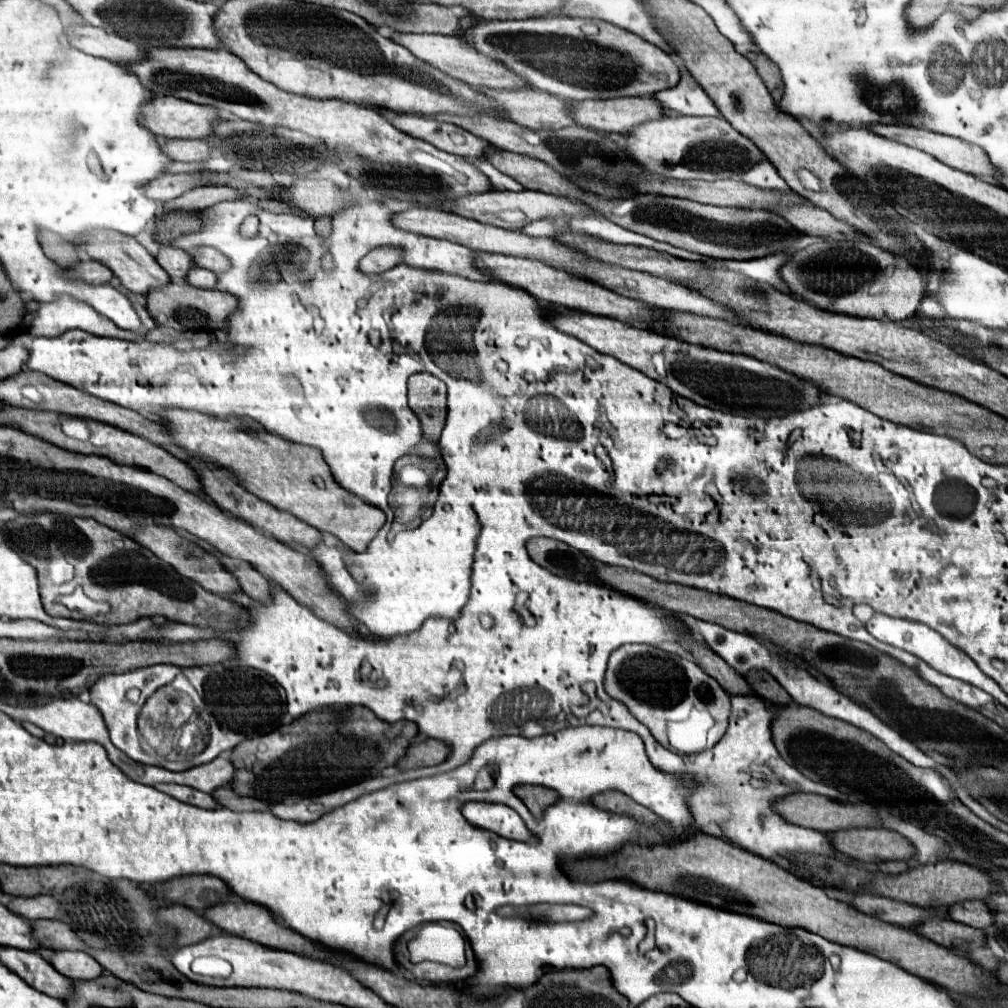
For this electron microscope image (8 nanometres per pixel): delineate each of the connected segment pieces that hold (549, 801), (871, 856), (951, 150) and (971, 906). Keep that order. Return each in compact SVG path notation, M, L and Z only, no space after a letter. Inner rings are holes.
M516 785L514 793L518 799L522 799L522 803L528 807L528 811L534 815L536 821L540 821L544 811L560 799L560 795L554 789L536 785Z
M854 827L832 831L828 833L828 839L838 853L862 863L878 863L890 859L908 861L914 851L902 835L884 827Z
M872 125L872 127L868 127L868 131L876 133L876 135L882 135L886 139L892 139L892 141L904 143L908 147L920 149L920 151L932 155L934 159L942 161L948 167L954 167L954 169L960 169L960 171L966 171L966 173L972 173L972 175L978 175L978 177L986 177L986 179L994 177L994 167L990 167L990 161L986 159L986 153L980 147L970 147L968 143L962 143L960 139L954 139L954 137L948 137L948 135L938 135L938 133L926 131L926 129L904 127L904 125Z
M968 899L968 901L954 903L948 907L948 917L952 921L964 923L964 925L970 925L976 929L990 927L994 923L992 915L994 913L984 905L984 901L978 901L978 899Z

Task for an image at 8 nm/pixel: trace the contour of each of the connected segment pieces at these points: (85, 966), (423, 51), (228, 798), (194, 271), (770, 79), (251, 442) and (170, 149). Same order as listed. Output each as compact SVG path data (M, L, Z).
M54 951L50 963L56 971L74 981L90 981L104 973L102 965L82 951Z
M398 33L396 37L392 37L392 41L406 47L416 59L440 69L442 73L450 75L452 79L468 83L474 89L480 89L480 87L526 87L526 83L522 83L522 79L518 79L518 75L514 75L512 71L506 71L506 67L502 67L500 63L494 63L494 59L482 59L482 55L478 55L478 51L470 51L470 47L466 47L466 43L462 43L462 39L450 37L450 35Z
M230 785L214 791L214 797L222 807L232 809L232 811L262 811L262 809L266 809L264 801L250 799L250 797L240 797L240 795L234 793L234 789Z
M190 267L186 281L194 287L204 287L204 289L214 289L216 287L216 275L208 269L202 267Z
M748 53L746 59L750 59L750 63L754 63L758 75L762 77L772 99L778 101L782 95L782 79L778 75L778 67L774 67L774 63L770 63L770 59L766 59L762 53Z
M172 409L164 413L164 423L170 431L174 431L174 435L178 435L178 443L182 443L182 447L198 451L198 455L210 459L212 463L220 463L230 469L248 491L254 491L260 499L266 499L278 509L290 511L308 525L332 533L352 551L364 551L366 543L374 539L386 521L378 507L364 503L334 483L318 449L296 445L278 435L266 433L252 419L222 421L196 411Z
M168 139L160 143L160 149L174 161L204 161L212 153L212 147L202 139Z

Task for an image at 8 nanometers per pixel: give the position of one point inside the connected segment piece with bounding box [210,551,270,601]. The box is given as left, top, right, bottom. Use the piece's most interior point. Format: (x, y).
(251, 582)

